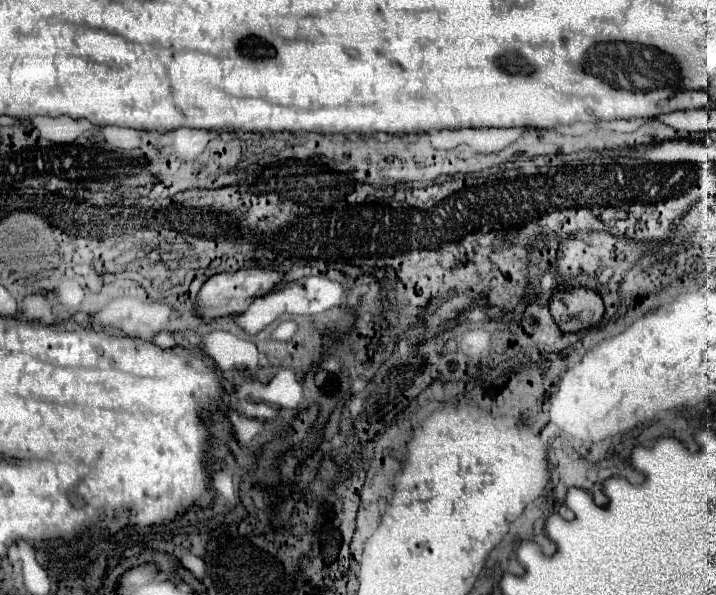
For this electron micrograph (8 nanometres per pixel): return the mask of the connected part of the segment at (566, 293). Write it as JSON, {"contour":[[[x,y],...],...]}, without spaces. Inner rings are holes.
{"contour":[[[558,286],[550,296],[550,314],[562,332],[580,332],[602,320],[602,298],[588,288]]]}

